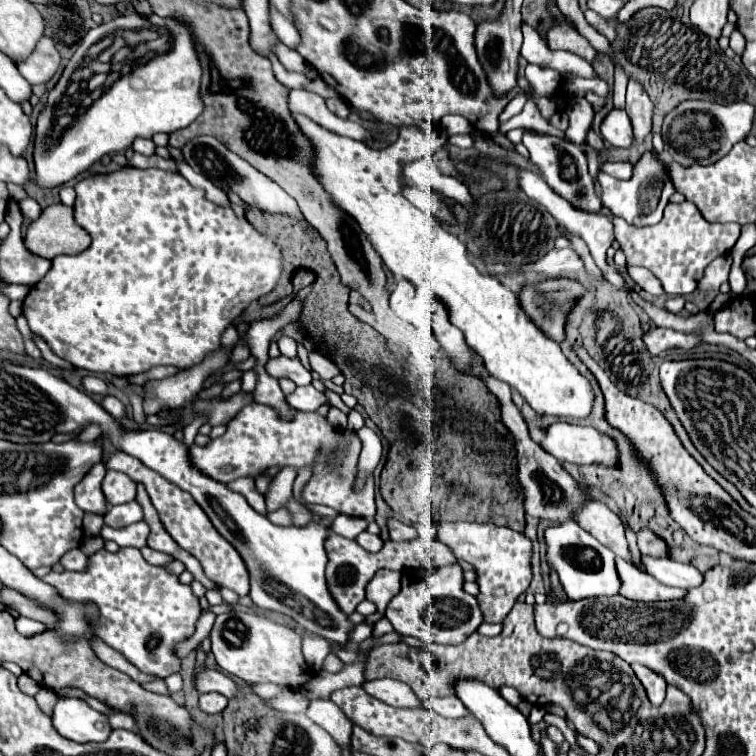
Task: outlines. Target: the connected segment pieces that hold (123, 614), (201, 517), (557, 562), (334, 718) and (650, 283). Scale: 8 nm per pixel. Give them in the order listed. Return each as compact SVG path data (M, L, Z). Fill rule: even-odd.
M120 548L118 554L100 550L90 556L86 572L50 572L42 580L54 586L66 602L96 604L98 620L94 622L94 634L122 652L140 672L164 680L180 670L180 658L174 656L172 646L192 636L202 610L190 586L180 584L178 576L168 574L162 566L150 566L140 550Z
M114 452L112 456L108 456L108 468L110 470L120 470L120 472L128 474L134 482L144 484L144 488L146 488L154 508L158 510L160 520L162 520L164 528L168 530L168 534L178 542L178 546L182 546L186 552L190 552L202 564L204 574L212 582L234 590L238 596L248 596L250 576L248 576L248 568L246 568L242 556L238 554L238 550L234 546L218 534L218 530L212 526L206 512L196 504L196 500L188 492L174 486L164 476L160 476L158 472L142 466L136 458L132 458L132 456L124 454L124 452Z
M562 522L544 530L546 544L546 562L550 572L558 574L558 580L570 600L582 598L598 598L598 596L614 596L618 594L620 578L614 568L614 552L594 540L586 530L582 530L576 522Z
M312 700L306 714L318 726L322 726L340 746L348 746L354 724L342 710L338 710L338 706L334 706L330 700Z
M634 266L634 268L628 268L628 276L634 280L636 286L640 286L642 290L654 294L654 296L662 296L664 290L662 290L662 284L650 274L646 272L646 268L640 268L640 266Z

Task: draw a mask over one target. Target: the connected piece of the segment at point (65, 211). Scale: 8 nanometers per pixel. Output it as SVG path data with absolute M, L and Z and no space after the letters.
M52 204L38 220L28 226L24 246L40 258L56 258L58 254L78 254L90 246L90 236L74 222L72 208Z

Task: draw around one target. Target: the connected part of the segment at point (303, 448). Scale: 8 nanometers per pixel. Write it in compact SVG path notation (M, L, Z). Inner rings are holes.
M250 402L236 414L234 420L230 420L224 436L210 440L206 446L190 446L188 456L198 472L204 472L216 482L228 484L240 476L256 476L258 470L272 466L296 466L298 470L304 466L312 468L326 462L328 454L340 446L344 446L344 434L334 430L318 412L296 410L294 420L286 422L272 408Z

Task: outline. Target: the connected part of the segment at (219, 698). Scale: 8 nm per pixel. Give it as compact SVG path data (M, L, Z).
M214 692L212 694L202 694L200 700L198 700L200 710L206 712L206 714L218 714L226 708L226 704L228 704L228 700L222 694L214 694Z

